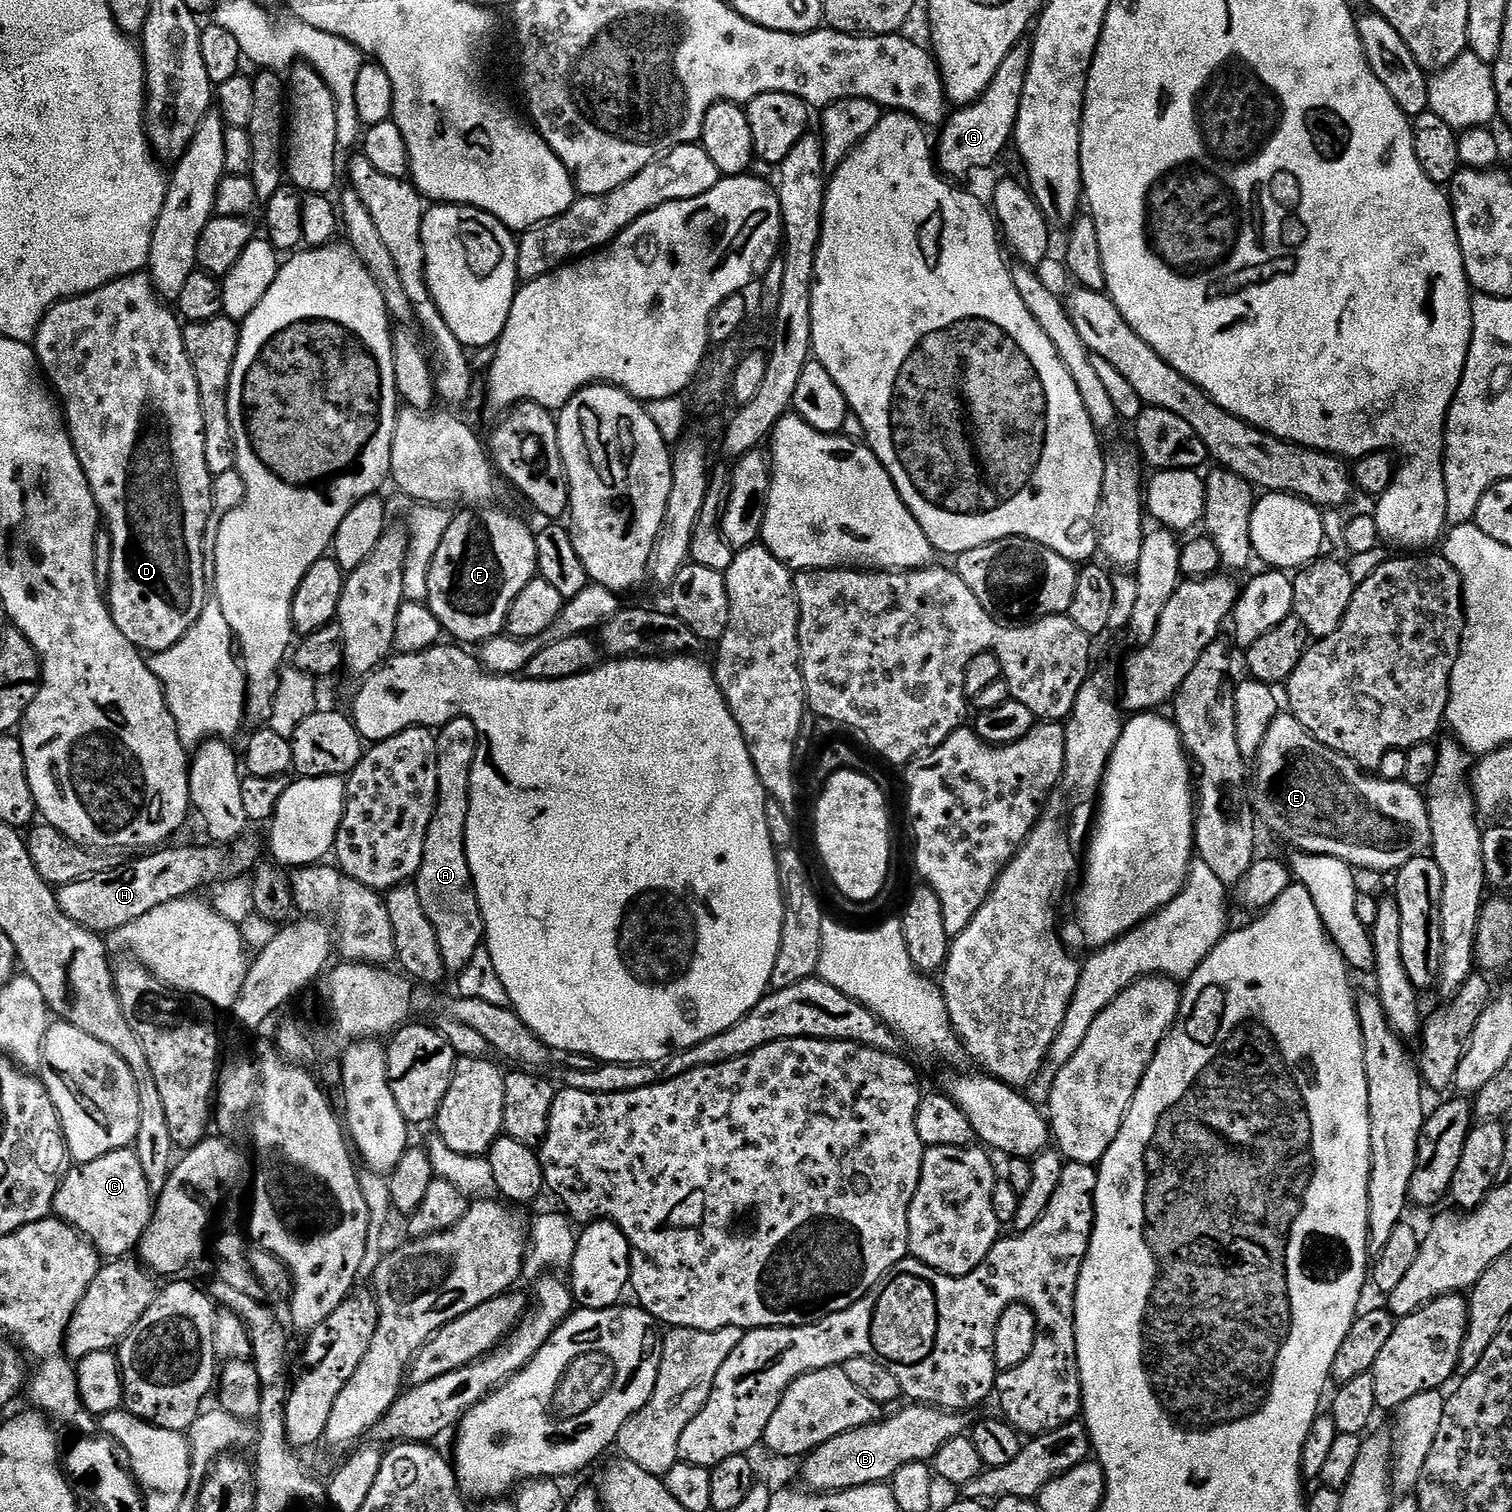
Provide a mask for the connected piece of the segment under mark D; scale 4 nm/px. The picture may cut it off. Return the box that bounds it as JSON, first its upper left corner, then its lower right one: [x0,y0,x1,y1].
[34,271,214,653]

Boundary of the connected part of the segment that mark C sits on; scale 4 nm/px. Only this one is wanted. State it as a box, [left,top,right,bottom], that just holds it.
[52,1146,153,1258]

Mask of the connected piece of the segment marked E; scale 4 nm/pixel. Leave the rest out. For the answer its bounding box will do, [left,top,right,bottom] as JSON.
[1250,714,1432,873]

